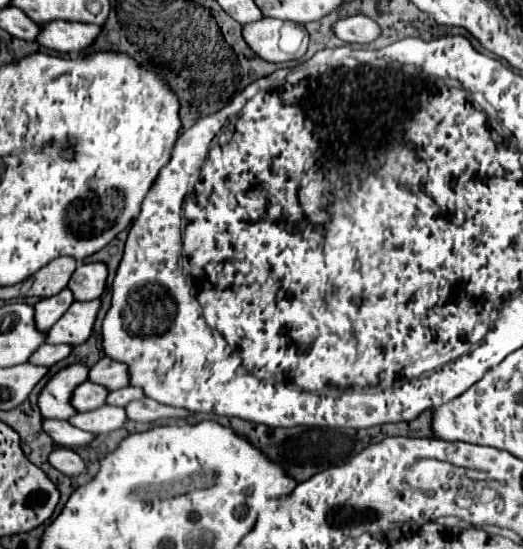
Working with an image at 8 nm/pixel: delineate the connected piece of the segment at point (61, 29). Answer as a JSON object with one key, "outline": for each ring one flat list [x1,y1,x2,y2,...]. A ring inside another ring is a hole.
{"outline":[[51,20,39,24,37,42,55,52,81,52,97,38,99,28,95,24]]}

